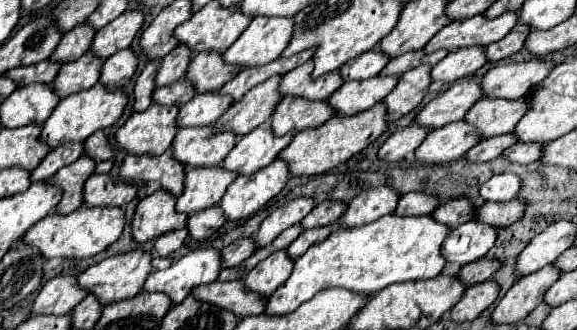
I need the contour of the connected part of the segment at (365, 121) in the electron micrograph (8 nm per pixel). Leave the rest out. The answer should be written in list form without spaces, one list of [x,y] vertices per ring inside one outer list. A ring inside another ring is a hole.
[[[378,102],[374,108],[358,112],[354,116],[342,116],[336,114],[328,122],[324,122],[318,128],[306,128],[300,130],[294,140],[278,154],[278,158],[284,158],[288,162],[292,176],[314,176],[328,172],[336,168],[338,164],[346,162],[360,150],[364,150],[368,144],[378,140],[388,130],[388,110],[382,102]]]

